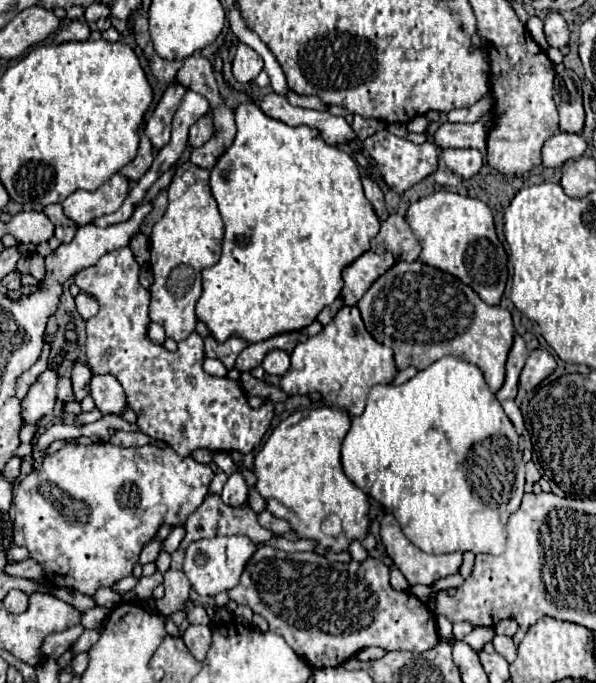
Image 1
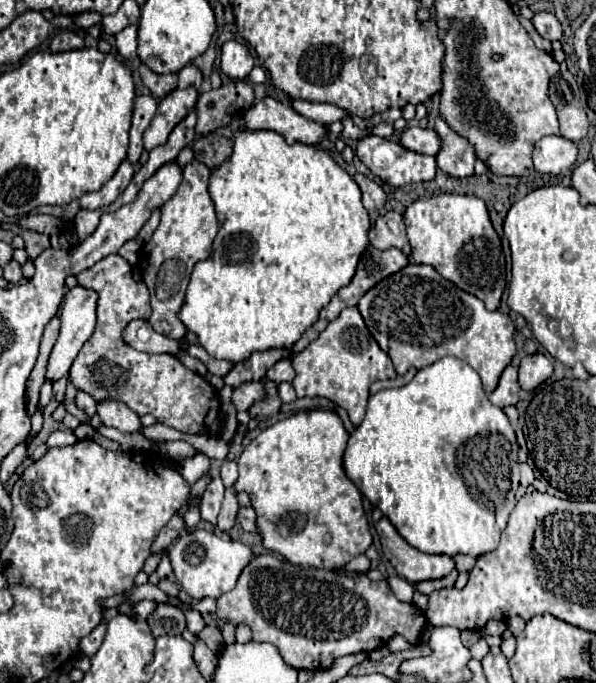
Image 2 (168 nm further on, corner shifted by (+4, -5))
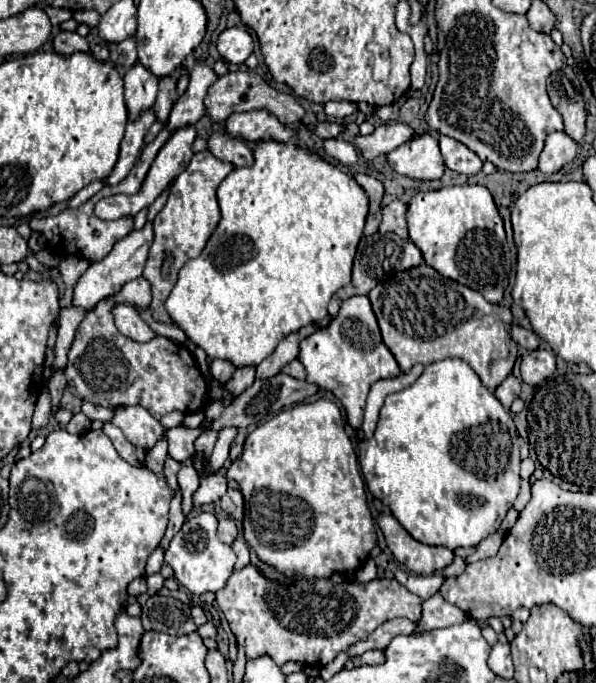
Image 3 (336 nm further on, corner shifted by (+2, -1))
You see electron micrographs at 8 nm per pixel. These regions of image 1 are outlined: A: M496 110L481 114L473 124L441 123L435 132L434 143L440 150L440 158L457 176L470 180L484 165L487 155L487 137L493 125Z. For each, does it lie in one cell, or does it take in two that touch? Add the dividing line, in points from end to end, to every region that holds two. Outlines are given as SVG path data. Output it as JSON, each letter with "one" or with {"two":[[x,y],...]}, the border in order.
{"A":{"two":[[440,150],[459,147],[473,148],[481,154],[484,160]]}}

